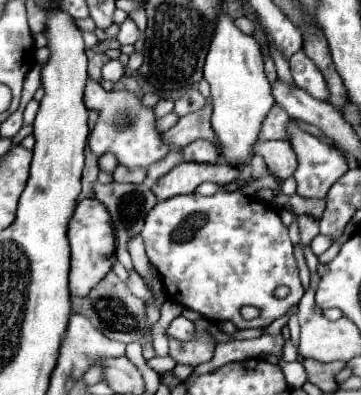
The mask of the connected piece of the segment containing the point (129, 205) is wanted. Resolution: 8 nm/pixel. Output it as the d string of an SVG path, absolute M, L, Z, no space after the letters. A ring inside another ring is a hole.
M116 166L114 170L114 180L110 184L100 184L94 182L94 194L96 198L100 198L100 202L104 202L104 206L108 206L108 212L112 214L114 220L114 228L116 228L116 236L118 236L118 244L122 248L126 248L126 242L140 234L144 218L148 214L148 210L152 210L152 206L156 206L156 196L152 194L152 190L146 184L140 184L146 180L146 170L144 168L126 168L126 166ZM120 182L130 182L130 184L120 184Z

